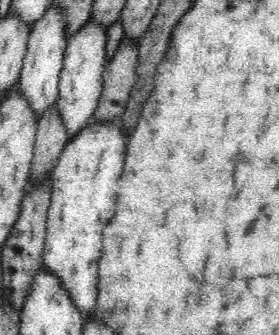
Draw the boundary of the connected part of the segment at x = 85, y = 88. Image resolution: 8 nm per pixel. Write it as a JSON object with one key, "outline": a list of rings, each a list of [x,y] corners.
{"outline":[[[90,16],[81,30],[77,30],[69,38],[64,54],[64,63],[60,76],[59,98],[57,109],[61,121],[65,125],[68,141],[74,141],[89,124],[93,114],[97,111],[103,87],[103,71],[107,64],[105,56],[105,42],[107,33]]]}

